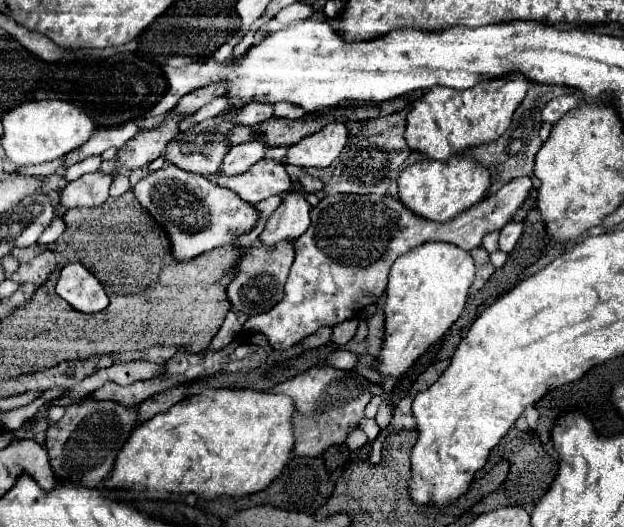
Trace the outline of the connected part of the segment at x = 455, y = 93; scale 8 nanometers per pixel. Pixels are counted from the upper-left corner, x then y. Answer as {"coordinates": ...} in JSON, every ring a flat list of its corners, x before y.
{"coordinates":[[504,75,498,79,484,79,478,85,474,85,472,89,450,89,450,87,442,87,436,85,434,89,430,89,428,93,424,93,421,98,416,100,412,105,412,111,406,115,406,141,410,145,410,149,414,151,424,151,430,159,448,159,450,155,470,147,470,145,480,145,480,143,488,143,498,139,512,121,512,115,516,111,516,107,520,105,520,101,524,99,528,91,528,79,524,75]]}

